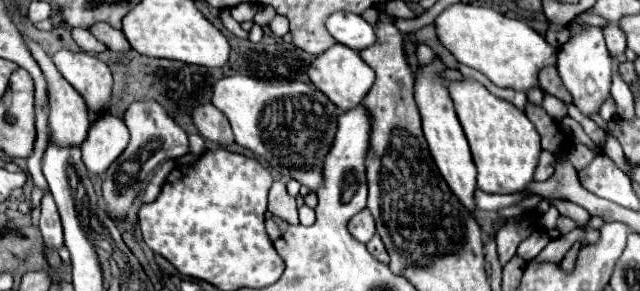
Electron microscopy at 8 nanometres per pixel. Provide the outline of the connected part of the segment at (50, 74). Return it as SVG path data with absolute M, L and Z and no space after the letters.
M23 36L25 46L29 48L29 52L33 54L35 62L39 64L45 80L47 80L47 88L49 88L49 130L53 140L57 140L57 144L81 144L87 138L87 130L89 130L89 112L87 112L87 104L81 98L81 94L57 72L55 64L51 62L51 56L45 54L45 50L41 48L41 44L37 44L35 40Z

